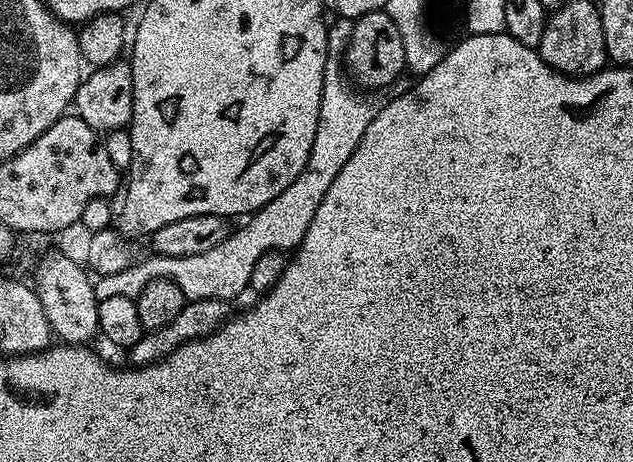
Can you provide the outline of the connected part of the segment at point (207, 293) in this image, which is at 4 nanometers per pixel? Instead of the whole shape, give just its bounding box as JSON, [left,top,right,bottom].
[93,57,380,300]

